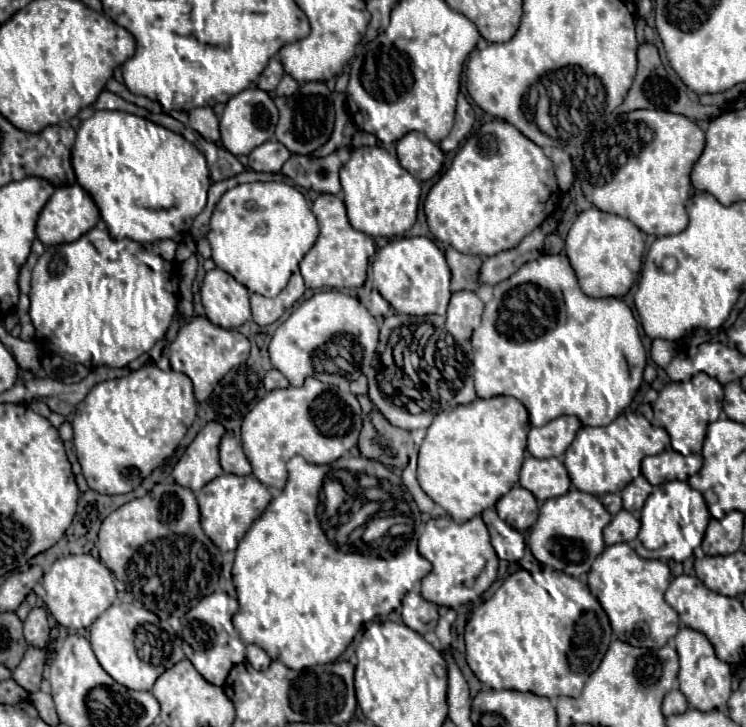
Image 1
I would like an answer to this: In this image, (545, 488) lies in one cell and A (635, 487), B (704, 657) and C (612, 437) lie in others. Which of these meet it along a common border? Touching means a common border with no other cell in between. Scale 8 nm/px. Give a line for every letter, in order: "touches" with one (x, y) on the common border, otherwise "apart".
A: apart
B: apart
C: touches (567, 472)

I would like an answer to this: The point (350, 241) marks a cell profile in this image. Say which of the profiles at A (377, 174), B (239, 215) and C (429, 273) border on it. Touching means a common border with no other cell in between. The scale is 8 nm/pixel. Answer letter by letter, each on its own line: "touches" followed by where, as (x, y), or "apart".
A: touches (350, 222)
B: touches (315, 239)
C: touches (370, 262)

